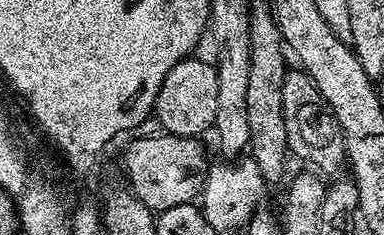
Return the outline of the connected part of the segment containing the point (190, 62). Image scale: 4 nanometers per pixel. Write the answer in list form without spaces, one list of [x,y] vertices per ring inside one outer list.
[[[191,56],[185,58],[183,62],[178,62],[176,64],[176,68],[172,68],[169,72],[164,76],[164,84],[160,84],[160,92],[156,96],[156,100],[154,101],[154,108],[152,111],[153,117],[156,119],[158,117],[158,122],[163,131],[168,134],[175,134],[176,136],[180,136],[181,138],[198,138],[202,136],[202,133],[205,130],[209,131],[211,127],[214,125],[214,121],[216,120],[216,99],[218,92],[218,67],[215,65],[213,61],[205,62],[204,59],[198,58],[199,56]]]

